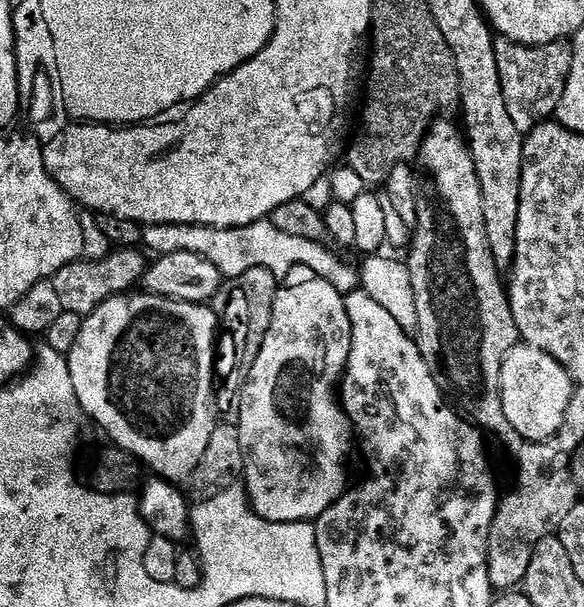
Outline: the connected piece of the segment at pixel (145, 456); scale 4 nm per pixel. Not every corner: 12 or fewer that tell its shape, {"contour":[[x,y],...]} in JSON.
{"contour":[[107,299],[66,356],[79,410],[169,481],[210,441],[218,316]]}

